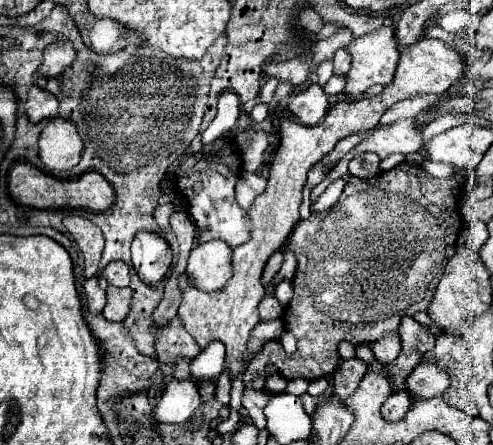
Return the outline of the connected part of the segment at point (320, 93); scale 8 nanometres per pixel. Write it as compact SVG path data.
M310 85L292 95L288 109L302 125L318 125L328 113L328 95L322 85Z

